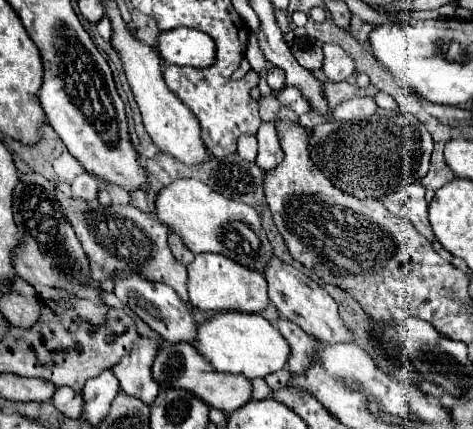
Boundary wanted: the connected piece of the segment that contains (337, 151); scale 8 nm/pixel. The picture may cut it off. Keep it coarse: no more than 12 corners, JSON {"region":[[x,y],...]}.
{"region":[[410,113],[310,129],[314,165],[380,199],[428,173]]}

